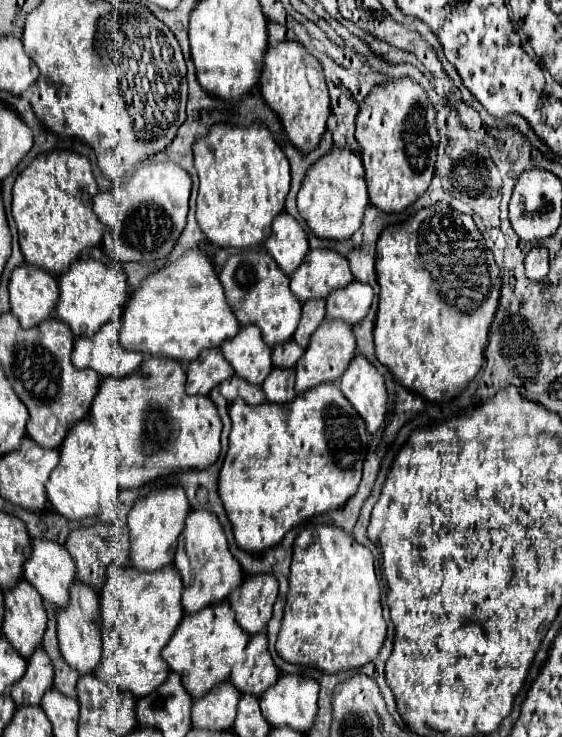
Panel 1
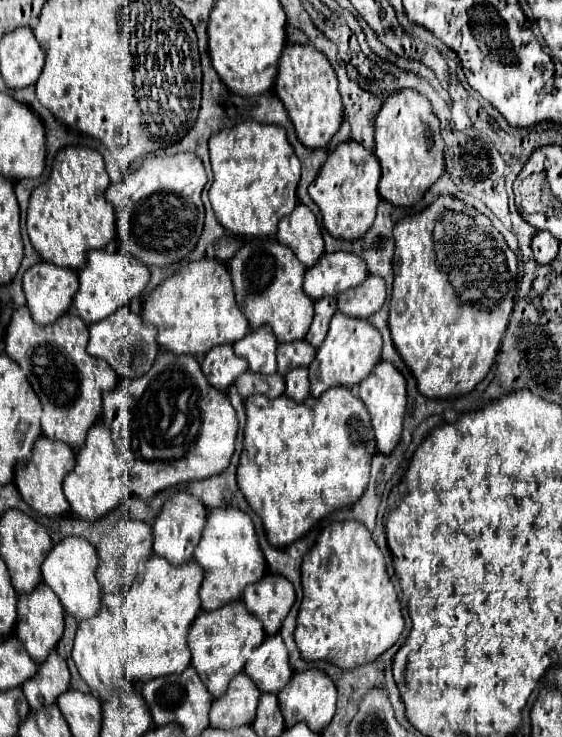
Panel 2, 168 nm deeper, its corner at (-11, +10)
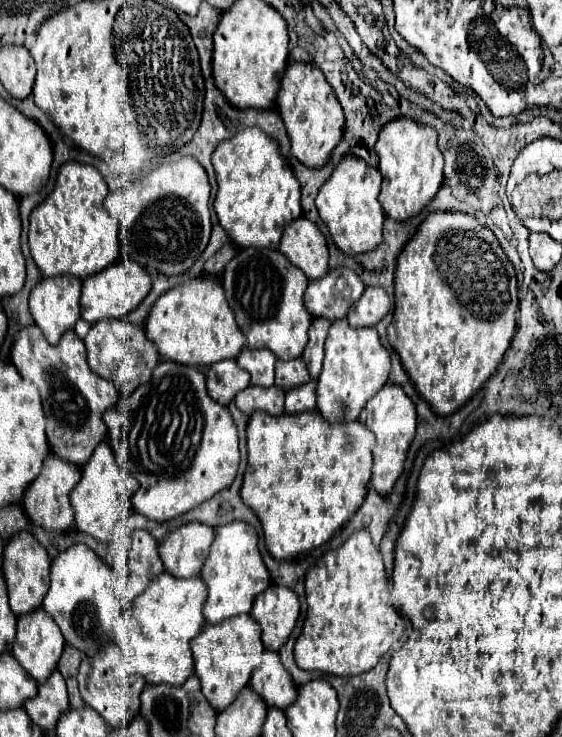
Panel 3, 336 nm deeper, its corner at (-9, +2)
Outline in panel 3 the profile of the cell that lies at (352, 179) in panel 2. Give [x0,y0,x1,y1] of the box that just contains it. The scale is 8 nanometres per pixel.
[315,155,385,255]

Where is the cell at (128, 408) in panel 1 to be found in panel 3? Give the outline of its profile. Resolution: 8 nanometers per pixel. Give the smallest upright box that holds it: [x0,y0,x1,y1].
[103,363,239,519]

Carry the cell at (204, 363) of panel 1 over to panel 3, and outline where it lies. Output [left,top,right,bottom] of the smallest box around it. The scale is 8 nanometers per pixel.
[207,361,249,405]

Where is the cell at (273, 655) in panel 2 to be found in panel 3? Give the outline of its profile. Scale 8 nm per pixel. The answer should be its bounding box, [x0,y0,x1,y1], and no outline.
[249,651,297,709]

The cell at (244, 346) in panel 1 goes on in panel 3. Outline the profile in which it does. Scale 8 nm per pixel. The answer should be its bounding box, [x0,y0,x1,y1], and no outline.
[237,347,277,387]

